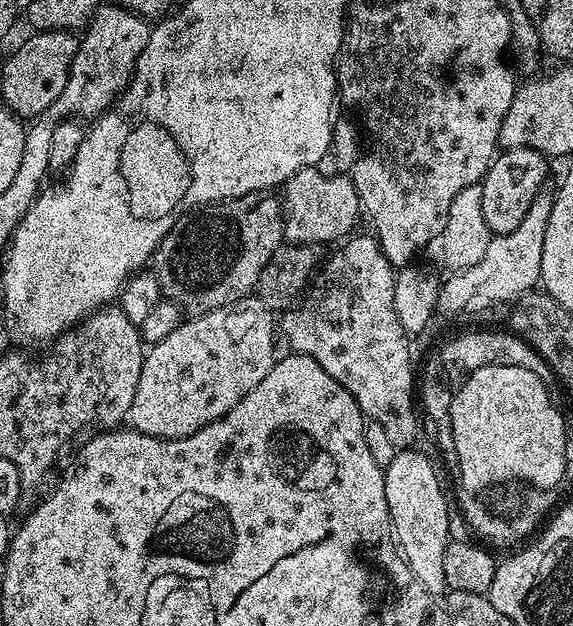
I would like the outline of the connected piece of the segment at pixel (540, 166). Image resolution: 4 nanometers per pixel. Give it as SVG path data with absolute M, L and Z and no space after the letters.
M534 149L501 150L493 159L490 169L480 183L482 189L482 214L493 236L510 233L521 225L535 195L545 190L549 160Z

